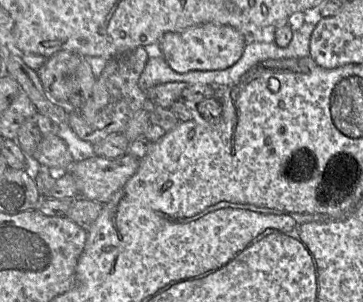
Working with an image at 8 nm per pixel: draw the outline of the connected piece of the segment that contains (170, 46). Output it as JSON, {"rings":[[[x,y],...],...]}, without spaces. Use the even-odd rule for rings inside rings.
{"rings":[[[204,23],[181,32],[167,32],[157,47],[168,65],[178,73],[222,70],[236,63],[243,54],[247,37],[229,25]]]}

